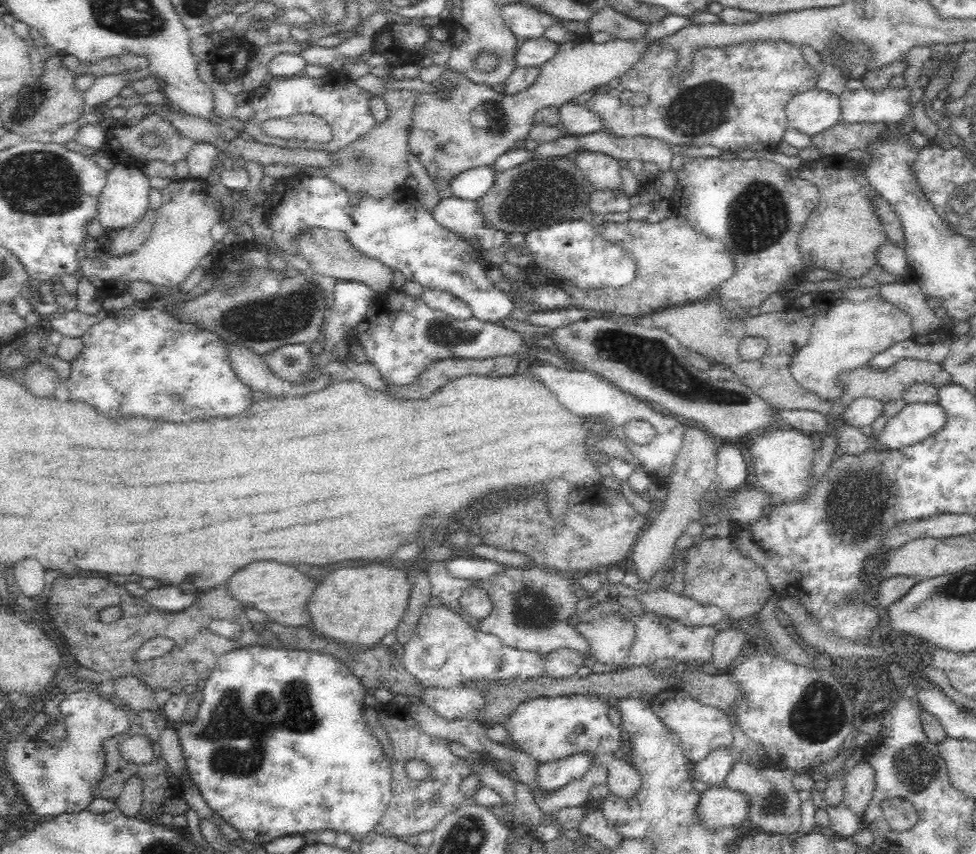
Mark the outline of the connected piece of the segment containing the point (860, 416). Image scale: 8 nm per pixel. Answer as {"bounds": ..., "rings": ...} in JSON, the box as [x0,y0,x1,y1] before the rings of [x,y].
{"bounds":[841,396,884,432],"rings":[[[858,396],[854,398],[844,412],[841,419],[851,426],[860,427],[870,432],[876,419],[884,412],[884,403],[872,396]]]}

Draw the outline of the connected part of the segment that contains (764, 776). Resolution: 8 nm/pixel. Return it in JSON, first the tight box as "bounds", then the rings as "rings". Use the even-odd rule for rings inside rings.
{"bounds":[724,762,801,838],"rings":[[[740,762],[724,780],[724,785],[749,795],[748,820],[768,834],[787,835],[791,838],[801,832],[801,798],[799,790],[794,789],[793,778],[796,772],[776,767],[757,770],[751,763]]]}

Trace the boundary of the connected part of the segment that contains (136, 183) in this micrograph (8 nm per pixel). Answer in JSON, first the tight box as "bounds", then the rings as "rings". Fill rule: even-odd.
{"bounds":[97,164,151,232],"rings":[[[117,164],[107,175],[106,186],[100,196],[97,220],[104,229],[116,232],[117,229],[140,222],[146,216],[146,212],[150,209],[148,207],[148,192],[151,187],[144,171],[137,167]]]}

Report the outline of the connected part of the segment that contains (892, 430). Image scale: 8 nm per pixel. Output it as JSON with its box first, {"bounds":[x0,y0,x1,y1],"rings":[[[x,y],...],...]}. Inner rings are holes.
{"bounds":[875,403,946,449],"rings":[[[906,403],[896,416],[888,418],[886,426],[875,437],[886,449],[898,448],[930,436],[945,426],[944,422],[946,413],[939,403]]]}

